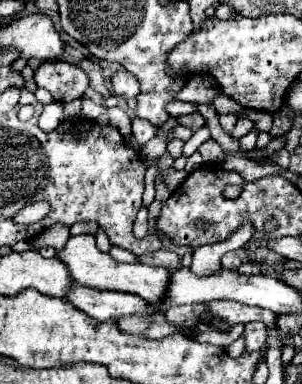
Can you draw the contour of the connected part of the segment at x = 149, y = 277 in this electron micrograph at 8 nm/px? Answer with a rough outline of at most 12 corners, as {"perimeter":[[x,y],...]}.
{"perimeter":[[72,236],[56,254],[94,290],[128,292],[162,306],[170,272],[118,264],[94,236]]}

